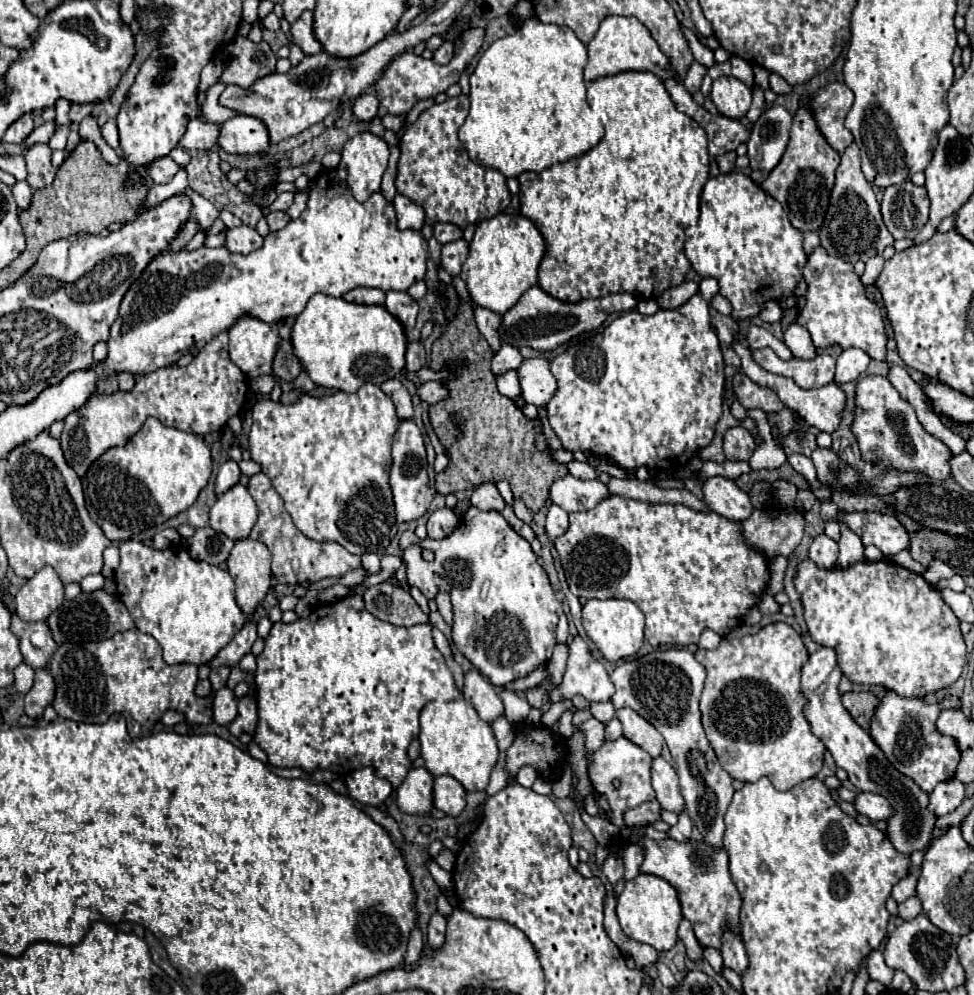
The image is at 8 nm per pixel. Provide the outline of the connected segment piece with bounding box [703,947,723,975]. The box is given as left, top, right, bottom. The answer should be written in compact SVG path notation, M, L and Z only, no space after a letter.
M707 947L707 949L703 949L703 955L705 955L705 959L709 961L709 965L721 975L721 973L723 973L723 959L721 959L721 953L719 953L717 949Z

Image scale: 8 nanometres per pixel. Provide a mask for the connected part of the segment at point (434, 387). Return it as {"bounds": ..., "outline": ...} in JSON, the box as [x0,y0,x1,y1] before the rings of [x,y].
{"bounds":[417,381,447,403],"outline":[[[427,381],[427,383],[417,387],[417,395],[425,403],[437,403],[437,401],[447,397],[447,389],[441,387],[437,381]]]}

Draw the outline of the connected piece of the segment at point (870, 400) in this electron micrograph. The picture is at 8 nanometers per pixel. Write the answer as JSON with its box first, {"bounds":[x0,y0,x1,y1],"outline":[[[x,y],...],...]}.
{"bounds":[851,375,951,481],"outline":[[[867,375],[855,383],[855,411],[851,433],[857,437],[863,461],[873,461],[887,469],[927,475],[937,481],[951,479],[951,449],[921,427],[911,403],[901,399],[899,391],[887,377]]]}

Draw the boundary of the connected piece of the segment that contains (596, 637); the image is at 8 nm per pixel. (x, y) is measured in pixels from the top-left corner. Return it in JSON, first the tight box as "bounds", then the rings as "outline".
{"bounds":[583,599,645,661],"outline":[[[589,599],[583,605],[583,627],[587,637],[597,645],[607,661],[621,661],[625,657],[633,657],[643,643],[643,625],[645,617],[641,609],[627,599]]]}

